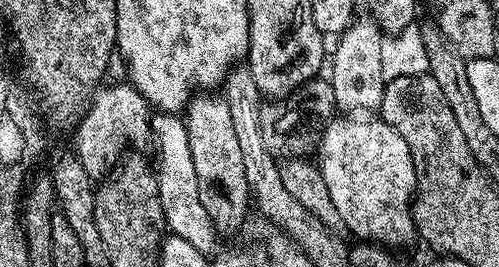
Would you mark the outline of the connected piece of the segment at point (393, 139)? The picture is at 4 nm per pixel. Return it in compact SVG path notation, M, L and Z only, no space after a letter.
M346 119L350 121L334 121L331 120L326 130L322 133L322 142L317 142L316 151L318 147L318 158L316 158L316 164L318 171L324 179L324 187L328 187L328 195L332 197L332 207L336 207L338 212L339 222L350 233L355 233L358 239L361 239L366 243L377 243L383 247L398 247L394 245L406 245L413 237L416 237L416 230L414 228L414 218L410 214L410 207L414 200L414 188L416 187L416 171L414 170L414 164L412 163L412 155L408 151L408 143L404 143L404 139L398 132L395 131L388 122L381 119L375 119L375 121L354 121L358 119Z

